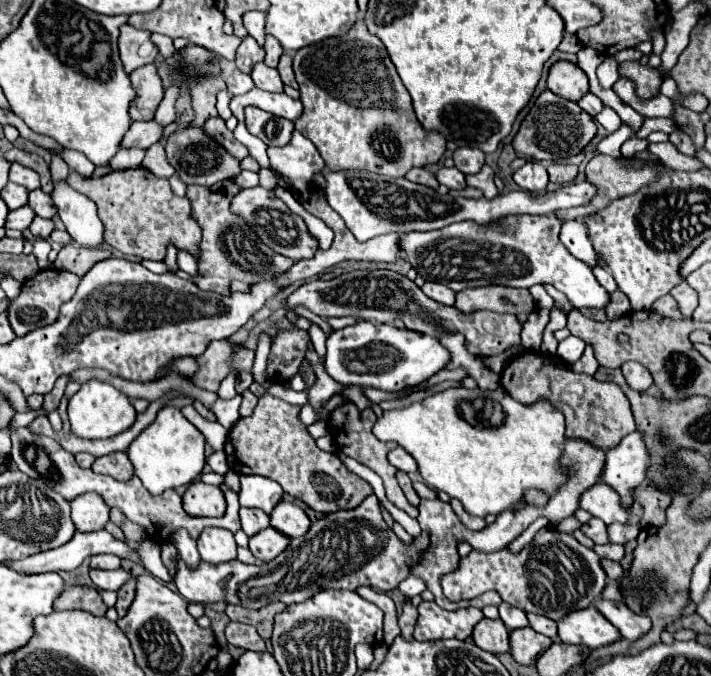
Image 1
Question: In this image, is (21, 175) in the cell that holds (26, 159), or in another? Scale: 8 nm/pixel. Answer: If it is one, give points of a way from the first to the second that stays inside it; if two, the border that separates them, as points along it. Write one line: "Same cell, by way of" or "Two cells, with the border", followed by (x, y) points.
Two cells, with the border (11, 163), (18, 163), (22, 166), (26, 166), (26, 168), (31, 168), (32, 170), (35, 170), (39, 174), (41, 180), (41, 189)

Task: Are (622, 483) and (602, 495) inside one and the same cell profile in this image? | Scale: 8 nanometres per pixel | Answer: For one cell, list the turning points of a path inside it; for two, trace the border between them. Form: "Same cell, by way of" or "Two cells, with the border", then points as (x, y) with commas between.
Two cells, with the border (600, 482), (602, 484), (610, 486), (610, 488), (613, 488), (618, 493), (618, 496), (620, 497), (620, 504), (625, 509), (632, 509)

